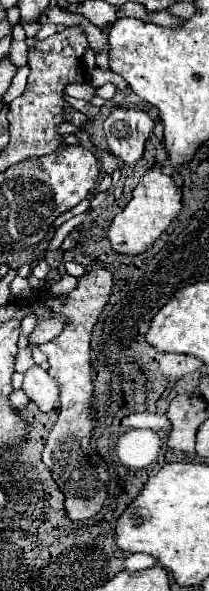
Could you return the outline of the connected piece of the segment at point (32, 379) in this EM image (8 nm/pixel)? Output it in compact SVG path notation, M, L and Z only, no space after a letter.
M37 364L31 370L27 370L21 390L41 412L53 412L59 408L61 386L53 376L49 376L49 372L45 372Z

